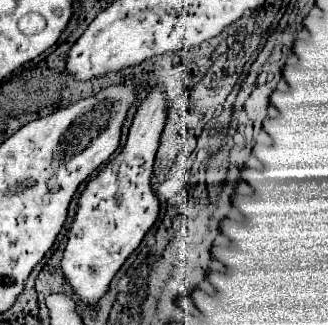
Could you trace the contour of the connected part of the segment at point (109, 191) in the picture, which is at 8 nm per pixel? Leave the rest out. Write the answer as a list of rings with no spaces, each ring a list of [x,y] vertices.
[[[163,84],[153,88],[141,102],[135,120],[129,128],[123,150],[113,156],[107,166],[87,182],[79,196],[77,212],[69,228],[69,240],[63,250],[61,272],[79,298],[79,306],[93,306],[107,292],[115,272],[127,256],[141,244],[147,230],[159,216],[159,200],[151,188],[151,168],[159,148],[159,136],[165,124],[165,94]]]

